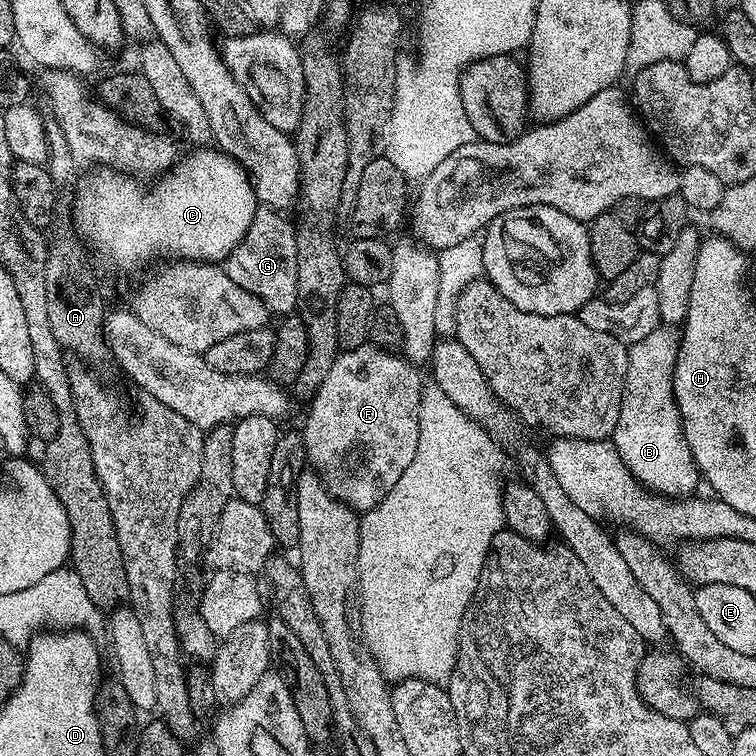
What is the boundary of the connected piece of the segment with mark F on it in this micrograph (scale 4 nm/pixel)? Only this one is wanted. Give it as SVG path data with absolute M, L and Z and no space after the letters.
M369 342L341 351L330 366L330 374L311 397L312 409L304 420L304 455L331 496L349 504L357 513L369 512L378 506L402 478L406 466L418 450L420 398L422 383L415 367L403 355Z

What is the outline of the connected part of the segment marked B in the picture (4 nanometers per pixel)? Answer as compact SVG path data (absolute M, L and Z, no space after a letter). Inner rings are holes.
M662 324L641 341L628 346L628 367L620 416L612 435L621 460L646 489L671 498L689 497L700 475L684 440L681 416L673 392L678 332Z

